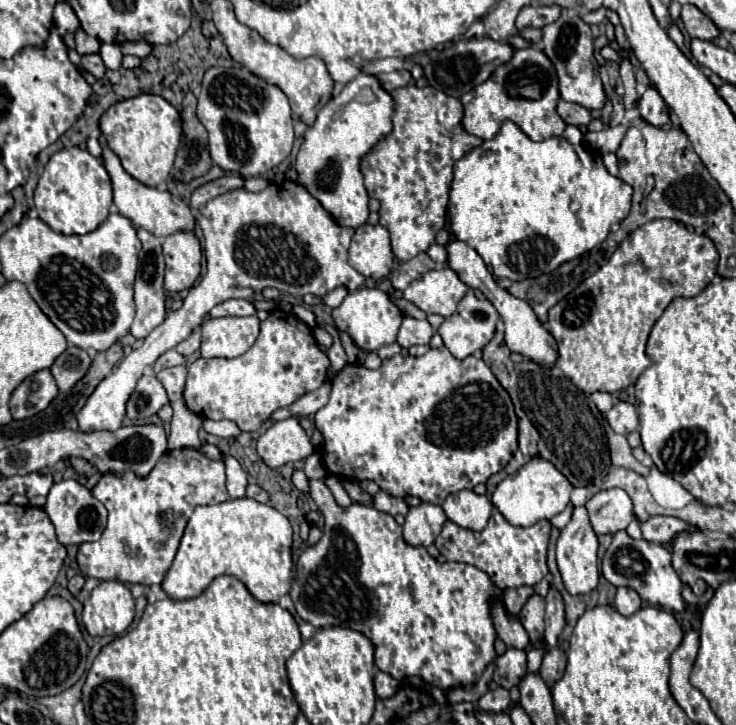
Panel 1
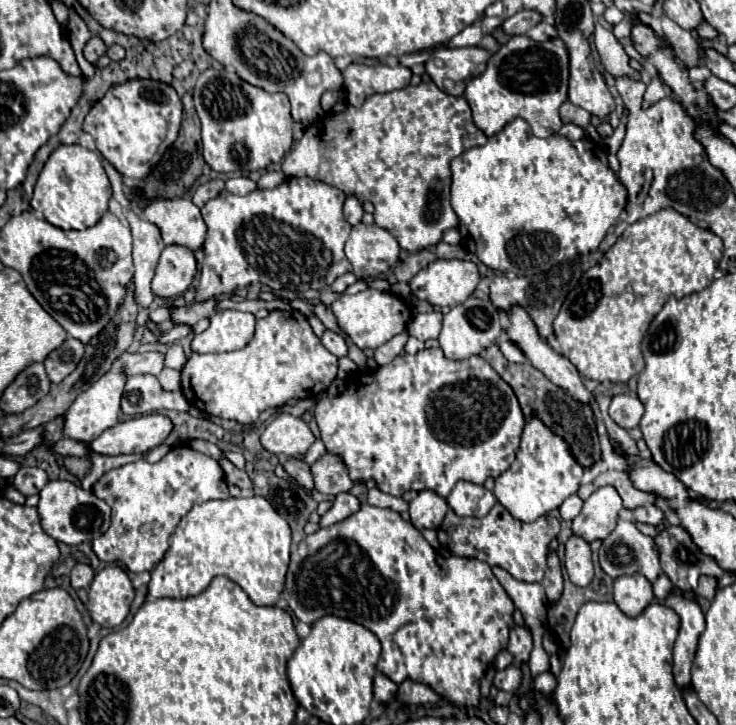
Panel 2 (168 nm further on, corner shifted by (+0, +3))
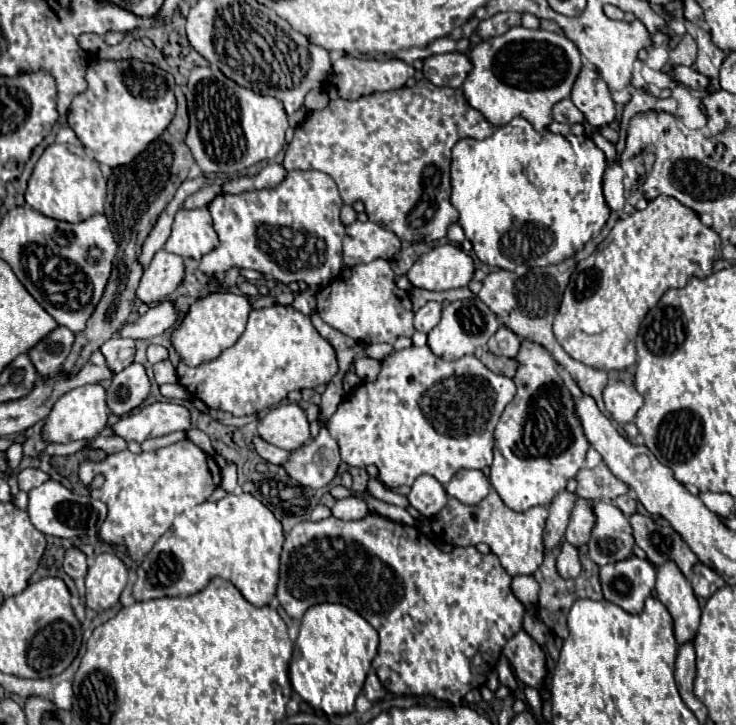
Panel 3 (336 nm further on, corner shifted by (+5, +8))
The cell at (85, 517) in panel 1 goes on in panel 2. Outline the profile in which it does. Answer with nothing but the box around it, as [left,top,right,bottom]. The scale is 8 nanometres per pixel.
[37,480,110,544]

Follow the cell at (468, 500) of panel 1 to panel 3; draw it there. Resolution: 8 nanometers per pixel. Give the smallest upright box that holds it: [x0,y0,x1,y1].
[445,469,493,505]

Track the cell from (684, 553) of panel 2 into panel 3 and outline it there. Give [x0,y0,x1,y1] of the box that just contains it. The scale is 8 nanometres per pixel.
[629,513,697,575]

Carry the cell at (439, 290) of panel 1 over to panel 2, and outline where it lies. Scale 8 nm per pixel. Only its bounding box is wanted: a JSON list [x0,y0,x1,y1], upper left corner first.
[410,260,478,308]

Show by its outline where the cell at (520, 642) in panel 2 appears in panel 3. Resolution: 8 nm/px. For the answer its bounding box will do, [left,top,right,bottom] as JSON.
[503,631,549,699]

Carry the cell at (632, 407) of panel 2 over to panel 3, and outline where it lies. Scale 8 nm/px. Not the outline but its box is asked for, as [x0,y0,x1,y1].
[603,381,643,425]

